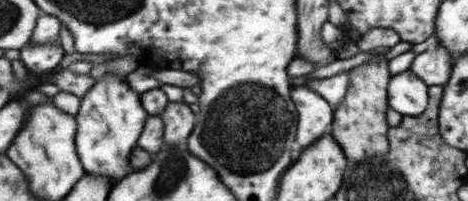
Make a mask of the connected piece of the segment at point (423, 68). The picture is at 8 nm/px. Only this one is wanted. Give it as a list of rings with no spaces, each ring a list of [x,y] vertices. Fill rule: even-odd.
[[[436,44],[418,53],[410,63],[409,69],[427,85],[446,84],[451,71],[451,56],[444,46]]]

